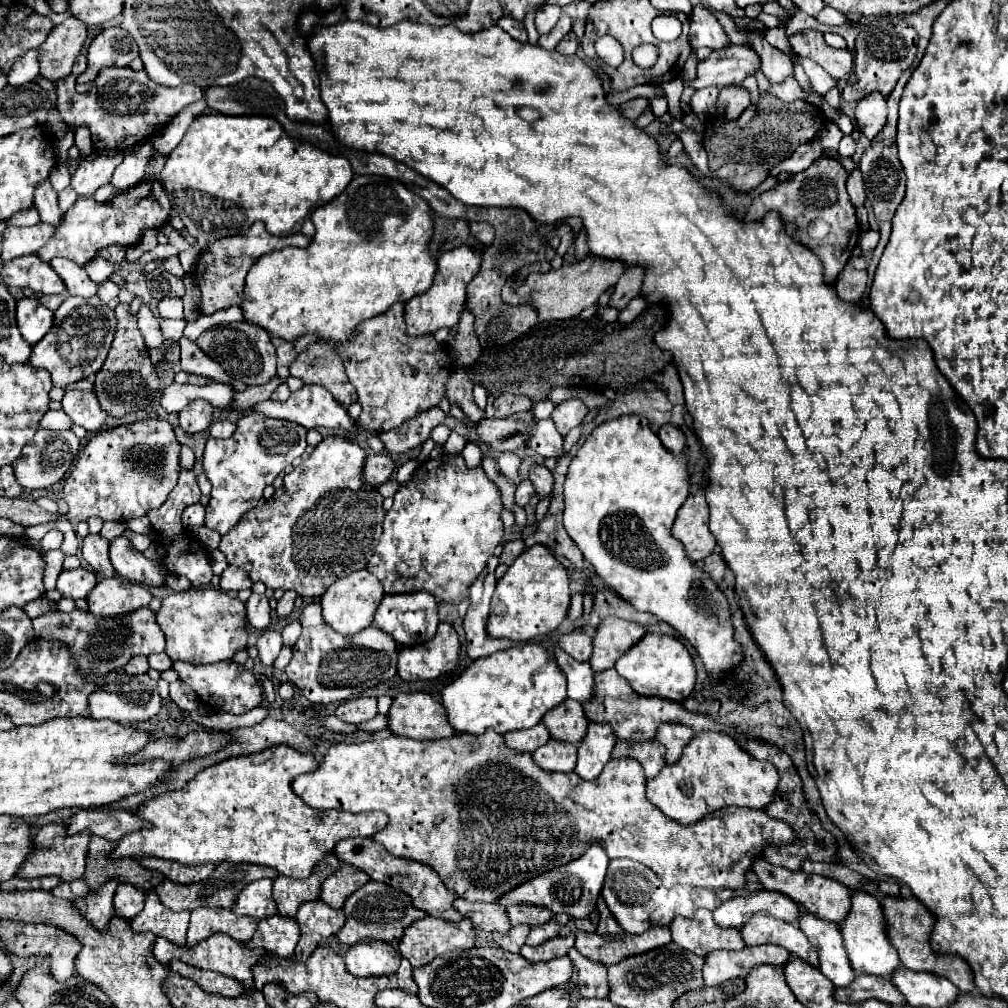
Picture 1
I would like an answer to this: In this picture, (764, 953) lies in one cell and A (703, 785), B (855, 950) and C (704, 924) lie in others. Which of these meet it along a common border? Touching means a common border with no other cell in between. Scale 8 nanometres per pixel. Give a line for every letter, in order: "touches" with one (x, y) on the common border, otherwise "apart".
A: apart
B: apart
C: touches (724, 950)

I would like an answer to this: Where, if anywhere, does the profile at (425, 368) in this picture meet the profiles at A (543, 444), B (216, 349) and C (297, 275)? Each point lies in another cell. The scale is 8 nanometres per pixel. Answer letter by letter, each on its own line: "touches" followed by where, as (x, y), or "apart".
A: apart
B: apart
C: touches (369, 318)

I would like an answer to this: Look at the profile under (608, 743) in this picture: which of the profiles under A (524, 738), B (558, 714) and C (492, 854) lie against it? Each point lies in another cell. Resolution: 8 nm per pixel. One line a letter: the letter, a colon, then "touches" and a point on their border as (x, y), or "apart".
A: apart
B: touches (585, 734)
C: touches (593, 778)

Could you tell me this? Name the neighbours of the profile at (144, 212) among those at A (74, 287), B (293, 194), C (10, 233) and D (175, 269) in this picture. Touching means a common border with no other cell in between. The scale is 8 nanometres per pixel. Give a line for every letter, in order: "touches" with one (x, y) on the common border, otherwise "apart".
A: touches (69, 259)
B: touches (170, 201)
C: touches (47, 241)
D: apart

